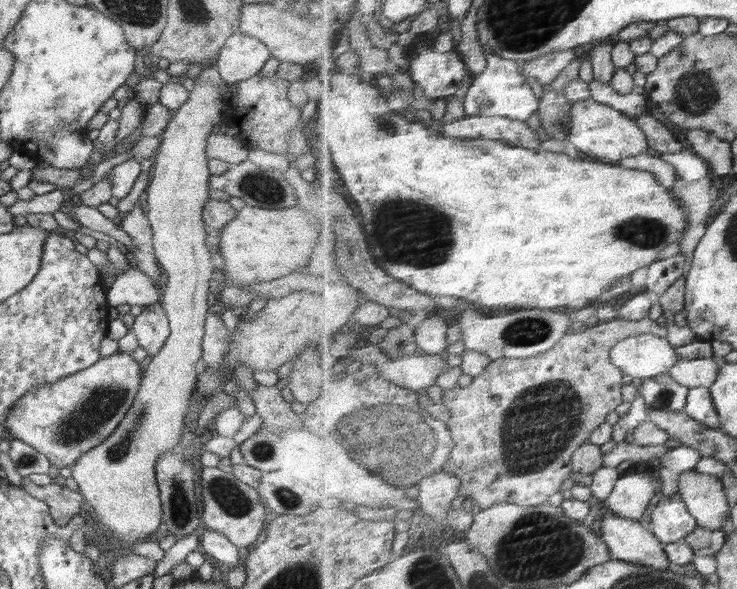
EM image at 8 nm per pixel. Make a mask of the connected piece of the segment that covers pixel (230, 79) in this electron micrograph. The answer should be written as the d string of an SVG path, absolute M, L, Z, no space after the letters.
M238 32L226 39L214 65L226 84L237 84L258 75L270 59L269 48L260 39Z

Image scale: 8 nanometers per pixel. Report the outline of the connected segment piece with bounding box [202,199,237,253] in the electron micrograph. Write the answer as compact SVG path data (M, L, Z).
M208 199L202 209L202 220L206 229L206 245L210 251L218 252L223 228L237 215L229 201Z

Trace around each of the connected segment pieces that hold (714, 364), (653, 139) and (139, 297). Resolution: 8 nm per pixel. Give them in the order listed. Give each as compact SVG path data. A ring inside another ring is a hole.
M714 358L681 359L669 372L683 386L690 389L700 386L712 387L718 380L721 366Z
M646 114L641 117L636 117L638 124L645 130L648 135L651 148L659 151L661 154L674 154L684 152L686 146L672 134L662 121L657 120L654 116Z
M130 268L119 274L118 278L111 284L106 299L109 306L117 307L120 304L130 306L148 306L159 303L162 297L160 286L155 285L148 276L145 276L140 269Z

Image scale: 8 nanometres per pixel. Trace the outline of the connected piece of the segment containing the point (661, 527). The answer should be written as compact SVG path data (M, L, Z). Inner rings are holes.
M680 492L660 500L651 516L651 528L665 545L681 542L699 525Z

